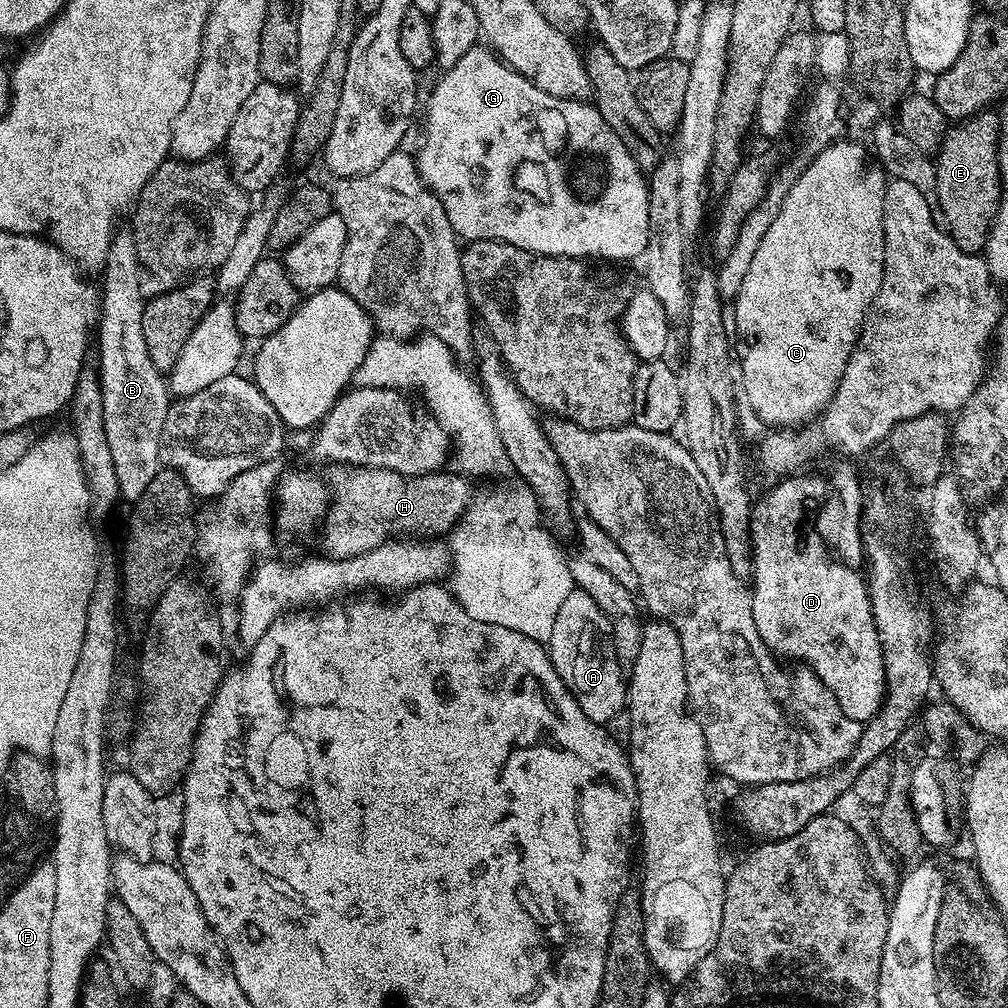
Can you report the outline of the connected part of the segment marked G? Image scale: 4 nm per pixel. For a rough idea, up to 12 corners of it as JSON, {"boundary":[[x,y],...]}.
{"boundary":[[488,46],[414,159],[461,241],[645,255],[649,181],[597,108]]}

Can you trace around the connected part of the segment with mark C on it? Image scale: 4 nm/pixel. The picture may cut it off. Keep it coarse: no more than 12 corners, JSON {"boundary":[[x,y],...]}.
{"boundary":[[811,157],[734,298],[742,396],[815,421],[884,273],[886,173]]}

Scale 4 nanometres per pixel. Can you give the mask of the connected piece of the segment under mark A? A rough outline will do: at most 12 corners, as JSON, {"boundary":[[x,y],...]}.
{"boundary":[[573,587],[546,642],[554,670],[607,725],[626,676],[598,602]]}

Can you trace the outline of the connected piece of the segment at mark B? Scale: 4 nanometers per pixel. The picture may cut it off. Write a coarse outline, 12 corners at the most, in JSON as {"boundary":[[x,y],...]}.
{"boundary":[[131,231],[102,269],[102,422],[128,502],[160,471],[170,403],[146,354]]}

